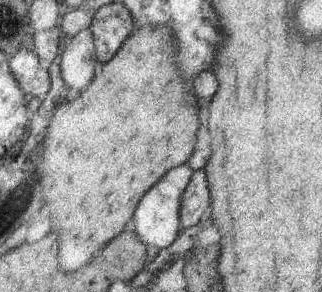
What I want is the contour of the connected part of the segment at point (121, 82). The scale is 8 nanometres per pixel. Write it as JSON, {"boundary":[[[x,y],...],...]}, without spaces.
{"boundary":[[[157,23],[155,25],[144,24],[135,26],[133,34],[124,40],[115,56],[100,66],[99,74],[94,81],[85,89],[79,100],[67,102],[57,110],[57,116],[53,116],[53,124],[49,126],[49,140],[45,140],[45,160],[41,162],[41,180],[45,184],[45,196],[47,202],[53,206],[53,220],[57,230],[61,232],[61,264],[65,264],[67,272],[75,272],[89,261],[93,260],[96,252],[107,244],[113,237],[127,229],[131,218],[135,214],[135,204],[143,198],[145,190],[159,182],[170,168],[187,163],[193,153],[195,146],[195,134],[199,128],[197,122],[197,104],[195,96],[187,90],[187,80],[183,80],[177,74],[177,43],[174,39],[174,32],[169,25]]]}

